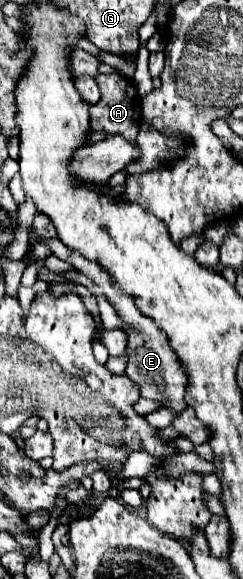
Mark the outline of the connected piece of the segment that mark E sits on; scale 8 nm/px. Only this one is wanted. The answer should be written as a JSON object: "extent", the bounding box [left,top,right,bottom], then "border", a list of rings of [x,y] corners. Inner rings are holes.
{"extent":[45,239,189,411],"border":[[[53,239],[53,241],[45,241],[49,245],[49,249],[63,261],[71,263],[77,271],[85,273],[89,279],[93,279],[101,291],[105,293],[107,301],[117,309],[119,317],[123,323],[129,323],[131,325],[131,333],[129,333],[129,343],[127,343],[127,353],[129,353],[129,365],[127,365],[127,375],[139,385],[141,389],[141,395],[147,397],[147,399],[157,399],[157,401],[165,401],[169,409],[173,411],[183,411],[187,407],[187,401],[185,401],[185,391],[187,391],[187,385],[189,385],[189,379],[187,379],[187,373],[181,365],[181,361],[177,359],[175,351],[169,347],[169,339],[165,333],[161,333],[161,329],[149,319],[149,317],[143,317],[139,313],[139,309],[135,307],[133,303],[133,297],[117,291],[113,287],[113,281],[109,277],[107,271],[101,269],[101,265],[85,259],[81,253],[77,251],[71,251],[69,247],[65,247],[59,239]]]}

